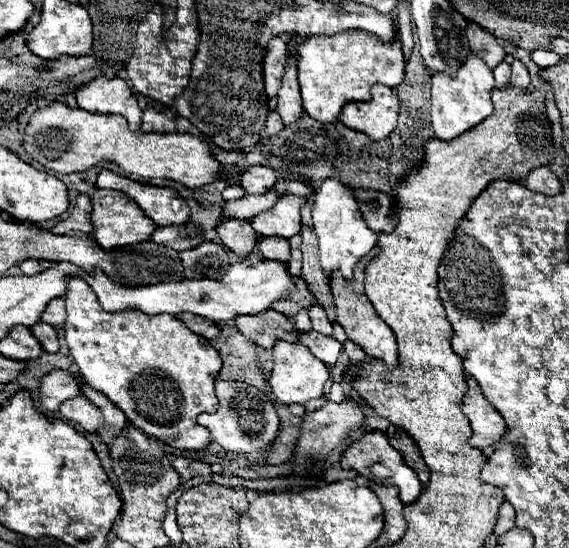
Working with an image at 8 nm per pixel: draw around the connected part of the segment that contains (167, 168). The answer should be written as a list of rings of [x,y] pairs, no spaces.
[[[53,101],[37,109],[25,129],[25,149],[41,165],[57,173],[85,171],[101,161],[113,161],[139,179],[173,179],[189,189],[213,183],[223,173],[223,163],[215,159],[209,143],[191,133],[143,133],[131,131],[121,115],[97,115],[83,109],[71,109]]]

